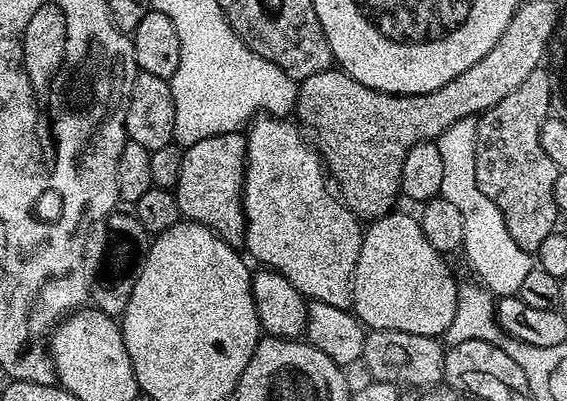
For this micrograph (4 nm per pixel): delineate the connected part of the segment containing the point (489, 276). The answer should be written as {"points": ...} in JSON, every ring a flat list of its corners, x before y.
{"points":[[444,135,435,141,439,149,439,155,443,162,443,184,440,186,440,196,458,207,463,216,463,255,466,255,472,269,477,273,479,280,490,294,500,298,512,298,516,296,527,273,519,277,517,271,517,253,521,252,519,245,515,249,501,249,501,233,491,233,491,211,500,213,501,210,481,189,473,177,473,189,469,191,469,151,461,151,461,139,445,139]]}

